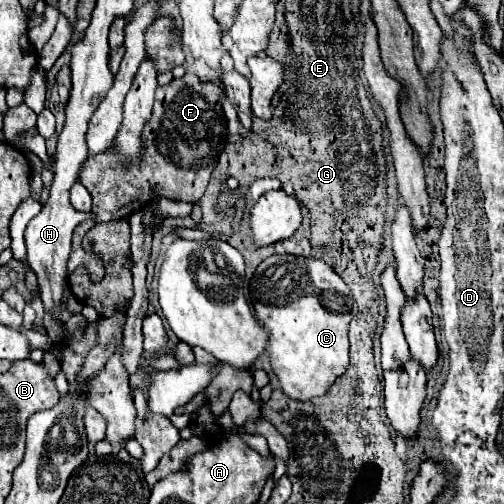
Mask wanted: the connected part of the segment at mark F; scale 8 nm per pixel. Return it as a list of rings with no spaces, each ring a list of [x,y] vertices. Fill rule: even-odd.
[[[194,74],[174,78],[168,86],[158,88],[152,118],[144,126],[144,154],[128,170],[124,182],[112,182],[112,162],[108,162],[106,152],[86,160],[86,188],[92,194],[92,212],[100,222],[126,218],[140,208],[144,210],[148,200],[158,194],[170,200],[198,202],[224,152],[226,138],[228,122],[220,106],[220,88],[212,82],[202,82]]]

